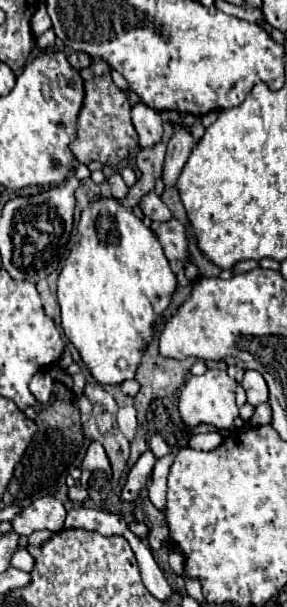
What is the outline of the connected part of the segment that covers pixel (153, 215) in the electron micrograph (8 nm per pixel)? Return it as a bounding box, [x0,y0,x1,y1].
[139,191,171,221]

